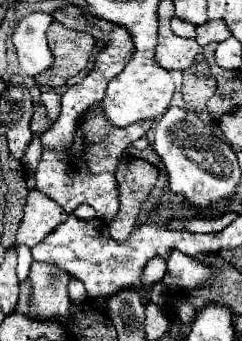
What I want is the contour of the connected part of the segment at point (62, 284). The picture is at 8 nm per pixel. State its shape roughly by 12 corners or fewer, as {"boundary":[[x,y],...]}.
{"boundary":[[31,265],[29,317],[71,321],[69,273]]}

